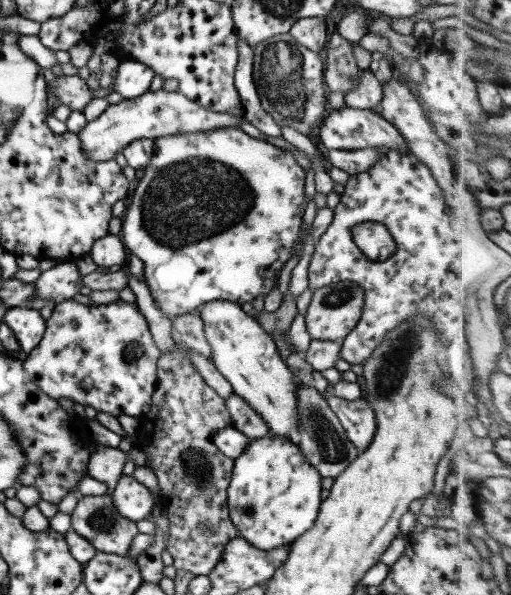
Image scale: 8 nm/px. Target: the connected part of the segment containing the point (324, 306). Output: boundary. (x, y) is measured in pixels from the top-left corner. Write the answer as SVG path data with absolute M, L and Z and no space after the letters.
M337 281L313 290L311 301L305 310L305 329L311 340L340 342L353 329L361 316L363 289L353 281Z

